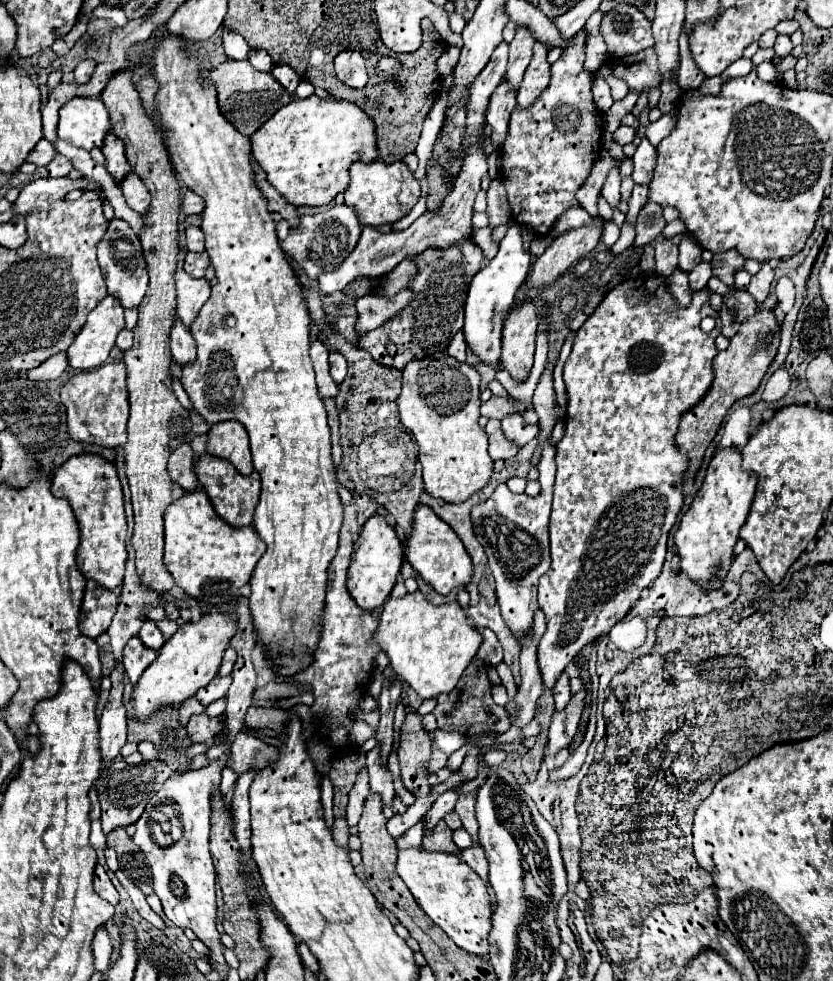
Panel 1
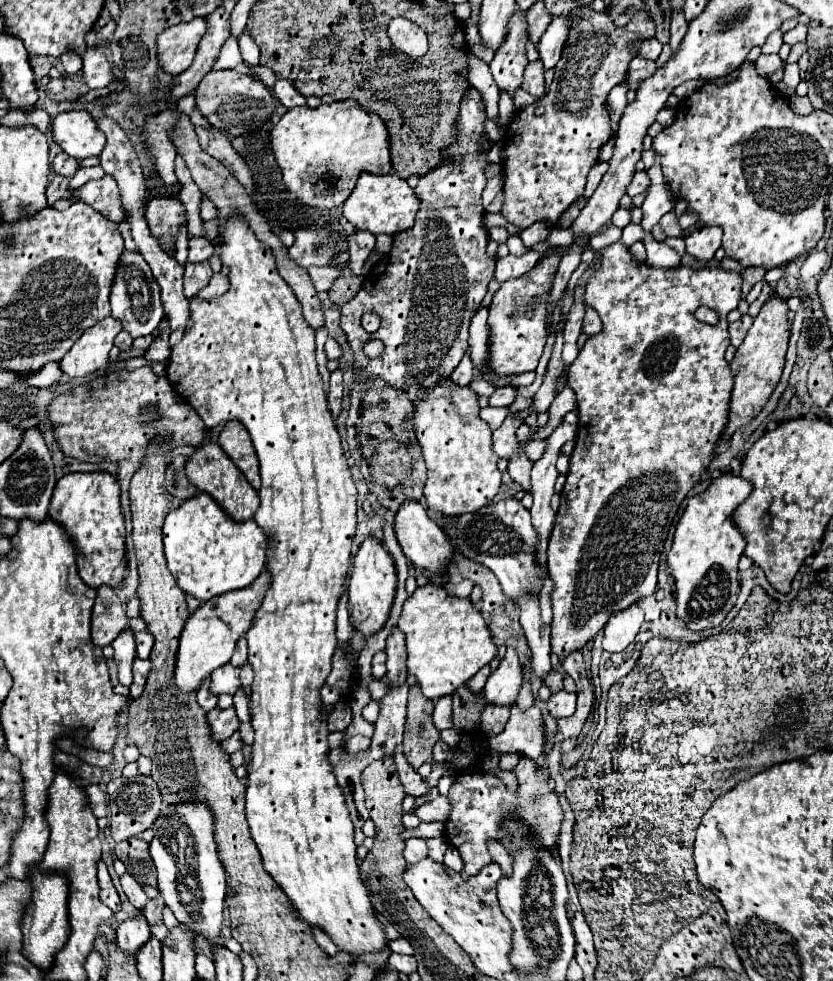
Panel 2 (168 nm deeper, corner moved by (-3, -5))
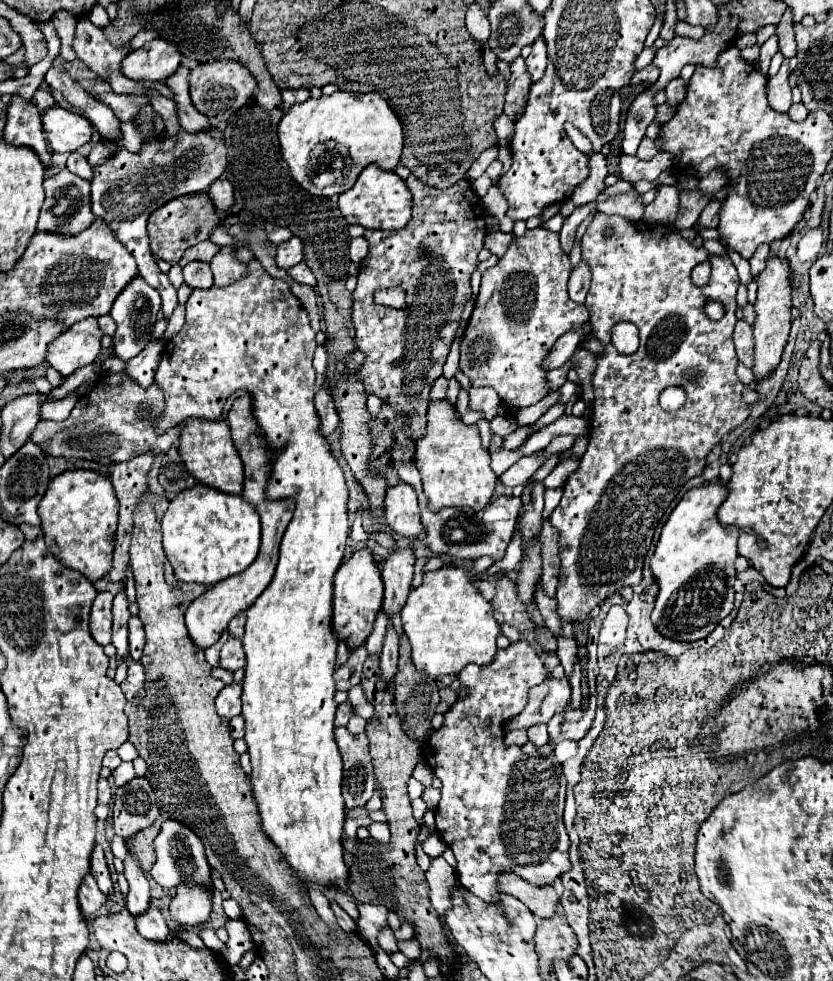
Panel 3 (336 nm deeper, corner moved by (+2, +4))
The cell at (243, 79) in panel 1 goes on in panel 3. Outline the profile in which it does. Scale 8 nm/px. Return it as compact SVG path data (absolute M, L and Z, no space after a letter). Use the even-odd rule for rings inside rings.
M228 60L228 62L210 62L210 64L200 64L190 70L190 96L198 112L210 118L210 122L222 124L226 122L240 106L248 102L256 88L254 76L248 72L248 68L240 66L240 62Z

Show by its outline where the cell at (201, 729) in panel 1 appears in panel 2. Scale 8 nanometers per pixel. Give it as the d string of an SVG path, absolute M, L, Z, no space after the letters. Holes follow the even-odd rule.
M235 707L213 709L207 713L207 721L209 721L211 737L215 741L225 741L239 729L239 719L235 715Z

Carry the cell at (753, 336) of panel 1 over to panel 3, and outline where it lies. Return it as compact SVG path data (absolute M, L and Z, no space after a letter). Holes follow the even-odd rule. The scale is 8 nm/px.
M768 256L766 268L756 278L758 282L758 300L754 304L756 310L756 322L754 322L754 376L762 380L770 374L780 362L782 350L788 340L790 324L792 324L792 286L790 286L790 266L786 258L780 256Z

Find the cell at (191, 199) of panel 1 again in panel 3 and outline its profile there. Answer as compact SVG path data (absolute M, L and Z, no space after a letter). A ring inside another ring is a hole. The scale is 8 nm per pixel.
M218 178L210 188L208 188L208 196L214 200L216 210L226 212L232 204L234 204L234 190L232 184L228 180Z

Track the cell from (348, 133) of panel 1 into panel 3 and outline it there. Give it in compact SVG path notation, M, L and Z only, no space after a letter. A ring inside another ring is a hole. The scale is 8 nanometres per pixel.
M338 90L318 100L308 98L302 104L294 104L278 124L278 138L280 138L282 156L290 168L292 178L310 194L320 194L320 196L338 196L346 192L350 186L354 186L358 174L368 164L376 164L378 168L384 170L394 170L400 162L400 154L404 148L402 124L388 106L388 102L378 94L356 94L346 90Z

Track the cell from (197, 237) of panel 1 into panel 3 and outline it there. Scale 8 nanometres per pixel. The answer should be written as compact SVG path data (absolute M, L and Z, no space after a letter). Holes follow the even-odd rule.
M200 242L192 248L188 248L188 252L184 252L182 260L178 262L182 268L188 264L188 262L194 262L194 260L200 260L200 262L210 262L216 254L220 252L220 246L216 246L214 242Z

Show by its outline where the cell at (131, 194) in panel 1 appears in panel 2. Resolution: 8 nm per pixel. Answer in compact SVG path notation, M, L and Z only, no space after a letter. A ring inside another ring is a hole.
M151 197L145 203L145 217L151 233L159 239L161 247L171 255L175 249L171 243L177 237L179 225L185 223L183 203L171 197Z

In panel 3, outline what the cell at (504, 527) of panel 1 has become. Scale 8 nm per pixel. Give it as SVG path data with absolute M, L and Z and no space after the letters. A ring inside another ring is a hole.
M500 496L480 512L474 512L470 508L444 508L436 514L430 512L426 500L420 498L420 512L424 526L422 542L434 554L452 554L458 558L472 558L472 560L480 558L480 554L488 554L496 560L502 560L506 554L506 546L510 544L512 532L516 528L520 506L522 506L520 498Z

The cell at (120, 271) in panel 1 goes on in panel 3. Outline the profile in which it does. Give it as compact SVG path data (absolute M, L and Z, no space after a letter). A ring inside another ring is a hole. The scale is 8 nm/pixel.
M140 276L134 278L120 292L120 296L116 298L116 302L110 310L110 316L116 320L116 326L118 326L116 334L112 336L112 350L120 360L128 362L136 354L140 354L148 342L152 342L152 328L156 324L158 310L160 310L160 294L150 284L146 284Z

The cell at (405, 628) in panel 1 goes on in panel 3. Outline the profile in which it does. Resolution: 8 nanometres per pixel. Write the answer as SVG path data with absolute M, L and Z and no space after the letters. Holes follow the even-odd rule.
M444 566L424 574L424 584L410 592L404 606L402 624L412 646L412 662L432 678L458 674L466 664L486 666L496 656L500 624L494 620L492 604L474 586L464 568Z

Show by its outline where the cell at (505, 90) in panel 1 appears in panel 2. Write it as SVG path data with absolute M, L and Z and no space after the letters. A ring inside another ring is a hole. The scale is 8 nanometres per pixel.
M515 13L509 23L509 35L501 49L495 53L493 61L489 63L493 79L497 87L507 93L509 97L515 95L515 91L521 87L523 71L527 67L525 57L525 41L527 41L527 23L523 13Z

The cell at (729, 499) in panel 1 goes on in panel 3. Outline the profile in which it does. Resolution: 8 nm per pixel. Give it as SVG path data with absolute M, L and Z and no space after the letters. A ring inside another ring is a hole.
M720 482L690 488L672 510L650 558L648 566L658 584L652 622L660 634L676 638L676 642L706 638L734 608L738 536L730 534L716 518L716 510L726 500L726 494L728 488Z

